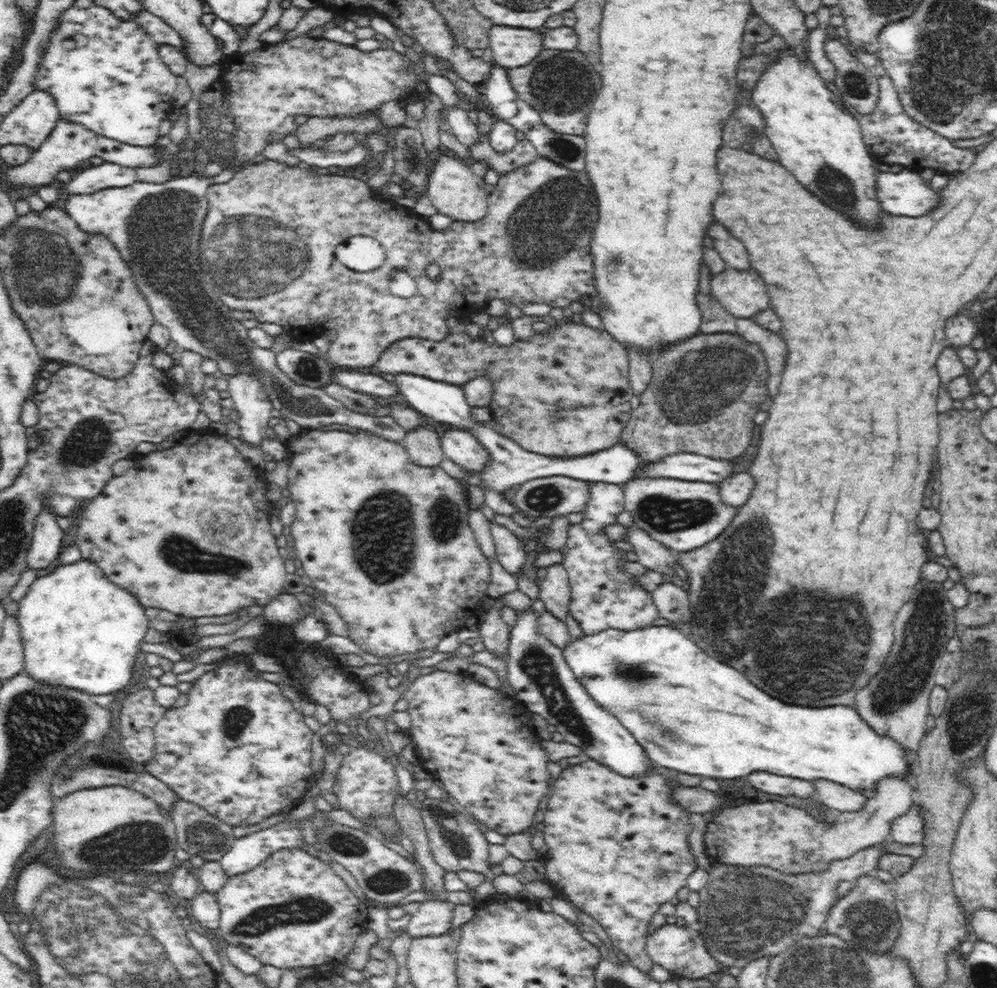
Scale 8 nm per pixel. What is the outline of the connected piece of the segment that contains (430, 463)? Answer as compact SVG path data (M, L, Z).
M424 423L411 431L407 431L401 440L410 460L421 467L438 467L445 459L438 432L430 425Z

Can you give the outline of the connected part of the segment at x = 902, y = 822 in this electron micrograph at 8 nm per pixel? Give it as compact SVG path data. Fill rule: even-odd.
M916 802L909 811L892 821L890 841L902 844L921 844L924 838L924 819Z

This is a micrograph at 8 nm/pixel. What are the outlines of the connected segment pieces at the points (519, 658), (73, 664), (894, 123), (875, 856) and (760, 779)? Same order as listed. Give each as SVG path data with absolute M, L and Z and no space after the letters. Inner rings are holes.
M533 610L516 611L516 624L509 628L510 658L507 678L518 697L529 711L544 717L549 725L564 736L564 740L582 749L582 757L594 759L616 773L637 777L649 771L651 760L644 754L634 736L604 708L600 708L578 682L570 669L563 650L551 644L538 631L538 614Z
M82 558L72 564L58 565L52 572L46 571L45 576L33 582L18 605L17 620L20 623L24 670L30 673L30 677L58 687L76 688L88 694L122 694L129 689L128 682L140 644L149 629L149 619L136 596L124 588L118 588L94 561Z
M853 48L853 54L872 74L876 75L879 84L879 100L876 109L871 114L862 115L859 120L861 134L870 156L876 157L880 164L900 165L914 173L920 173L922 169L928 168L933 173L958 174L968 170L974 164L978 156L976 148L975 152L971 151L972 148L960 149L952 145L952 142L950 143L952 140L925 128L906 114L894 83L884 70L876 53L862 52L859 48Z
M872 845L856 852L851 858L835 861L826 870L800 874L784 874L767 866L712 865L707 872L708 884L699 892L699 904L696 908L698 932L702 935L710 955L718 961L720 970L732 966L743 968L757 958L776 956L787 948L792 948L796 939L820 934L818 930L824 927L831 908L839 899L836 895L838 882L849 880L855 883L859 876L876 869L884 854L885 850L881 850L878 845Z
M752 772L747 776L748 782L768 794L776 796L798 796L798 798L812 798L816 796L816 787L809 780L802 780L796 777L778 776L770 772Z

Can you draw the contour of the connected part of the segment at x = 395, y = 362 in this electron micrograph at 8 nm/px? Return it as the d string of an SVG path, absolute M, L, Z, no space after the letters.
M566 319L566 321L558 323L556 328L552 326L546 332L535 332L530 341L516 339L510 346L490 345L487 341L480 338L470 337L462 329L456 330L440 342L429 341L418 337L405 338L393 342L389 347L384 349L380 358L374 363L379 372L396 374L423 374L430 380L436 380L442 383L463 386L470 380L477 377L488 377L492 383L493 391L489 402L489 410L491 411L491 428L500 431L506 438L518 443L524 450L529 453L540 453L541 455L552 457L579 457L613 447L620 441L621 432L627 426L628 419L631 418L630 398L633 396L633 390L629 380L629 356L624 346L604 329L596 329L584 324L578 324L574 321Z

